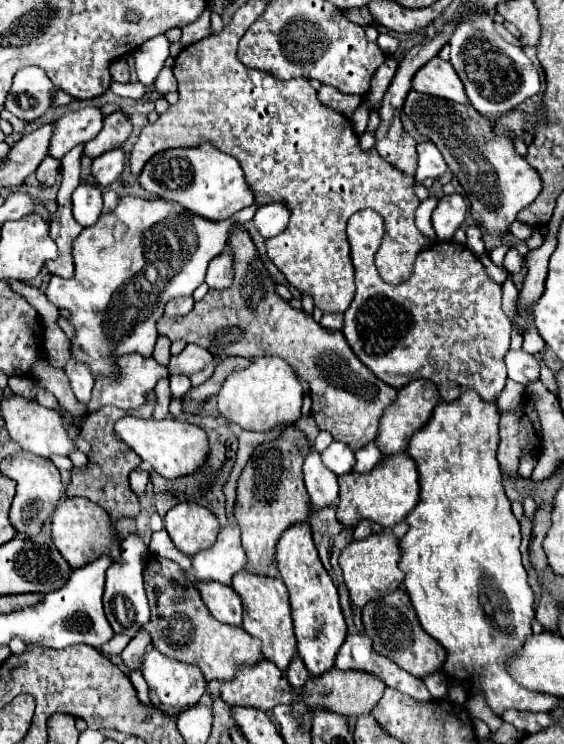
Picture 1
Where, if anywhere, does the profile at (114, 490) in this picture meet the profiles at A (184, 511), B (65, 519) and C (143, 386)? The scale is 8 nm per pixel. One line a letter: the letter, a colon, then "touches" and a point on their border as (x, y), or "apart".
A: apart
B: touches (94, 503)
C: touches (109, 405)

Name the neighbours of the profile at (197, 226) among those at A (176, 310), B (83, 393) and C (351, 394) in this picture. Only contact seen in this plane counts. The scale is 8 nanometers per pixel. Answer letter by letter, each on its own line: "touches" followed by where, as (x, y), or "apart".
A: touches (174, 299)
B: touches (85, 366)
C: touches (157, 327)

